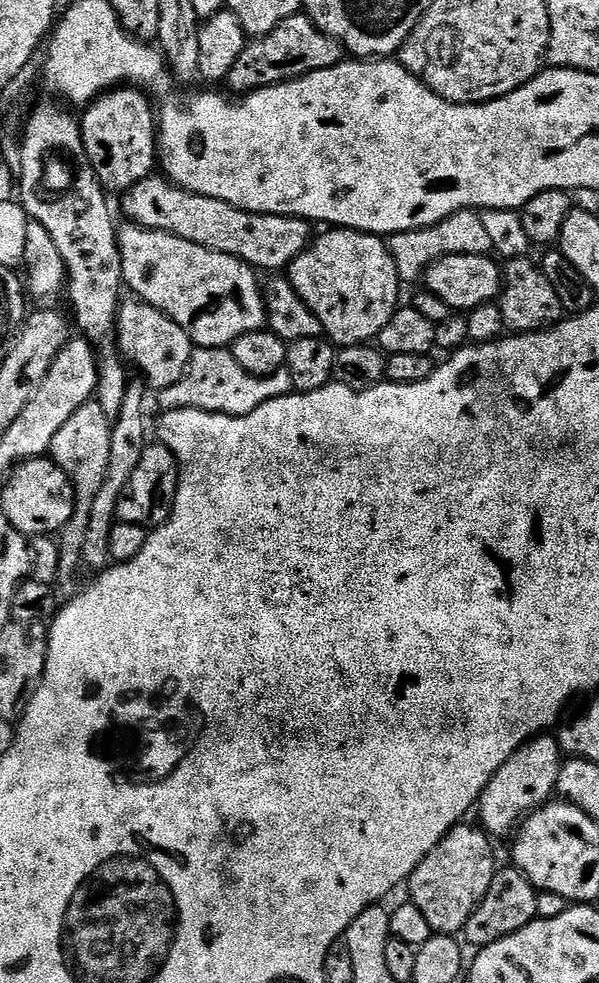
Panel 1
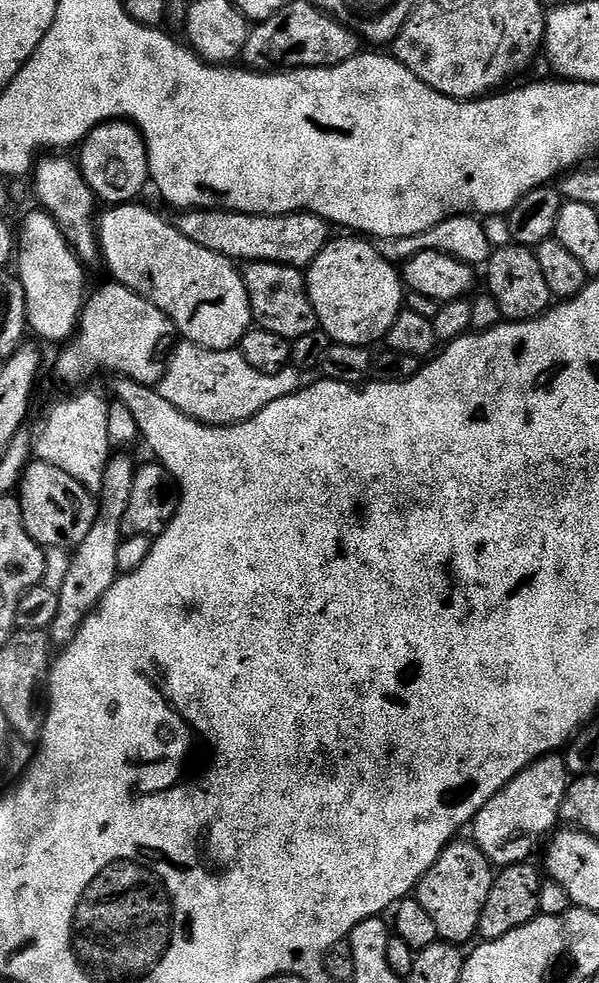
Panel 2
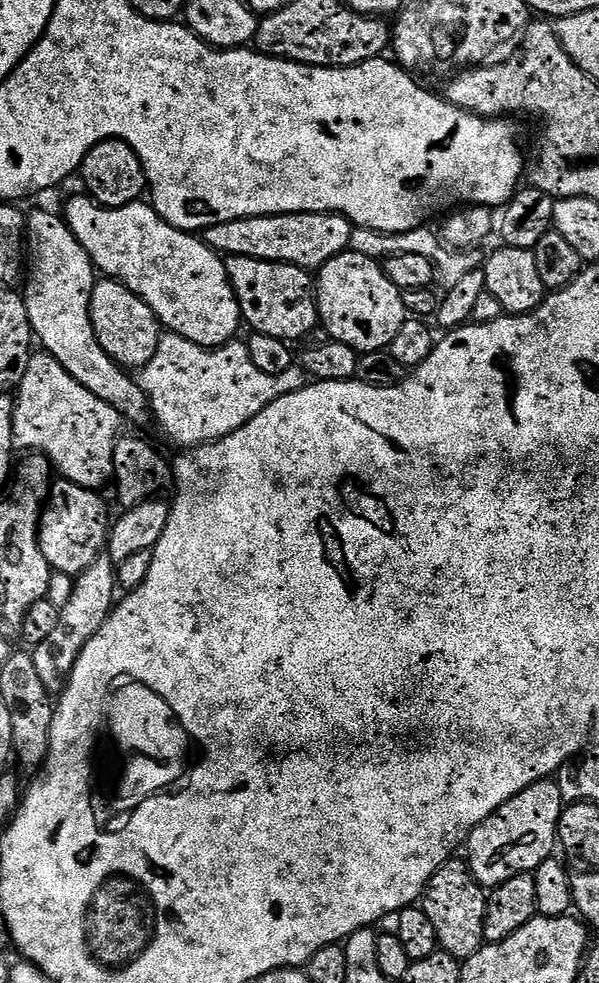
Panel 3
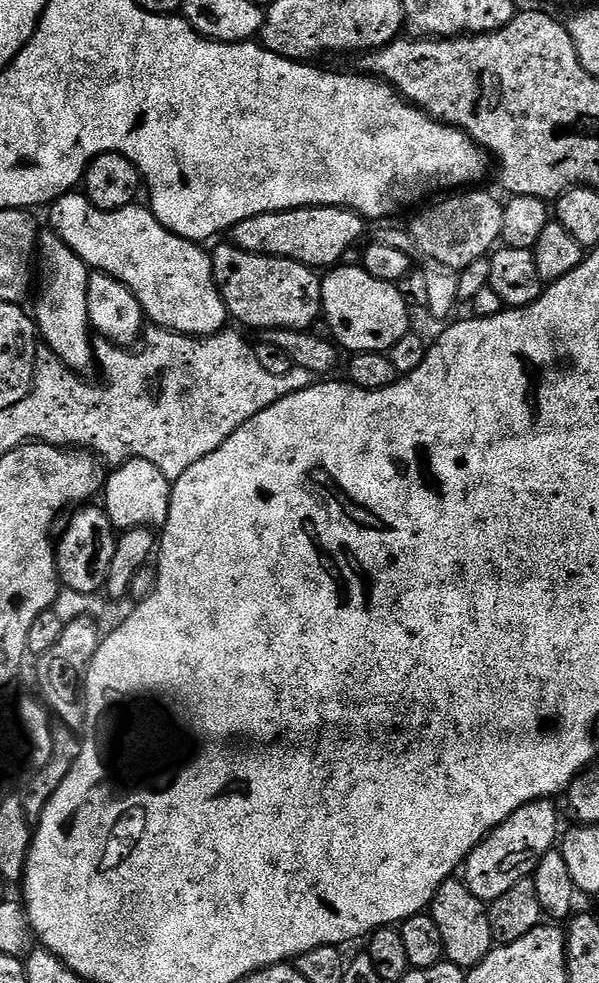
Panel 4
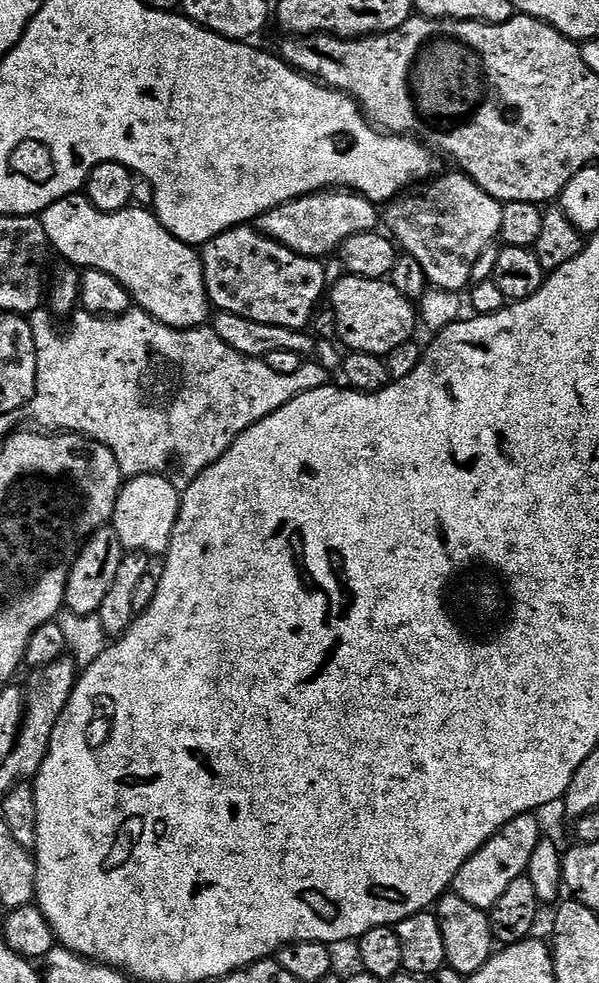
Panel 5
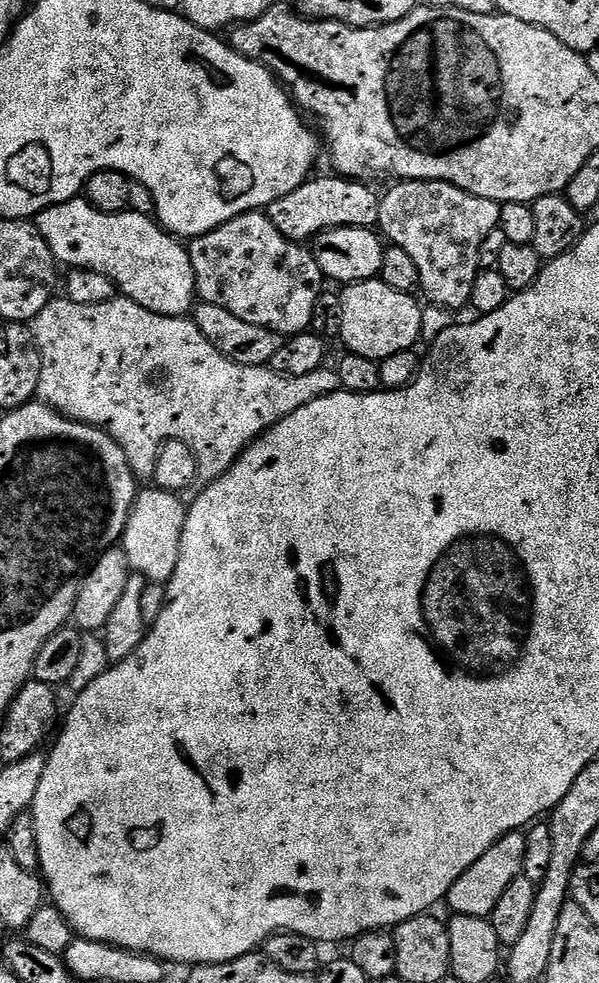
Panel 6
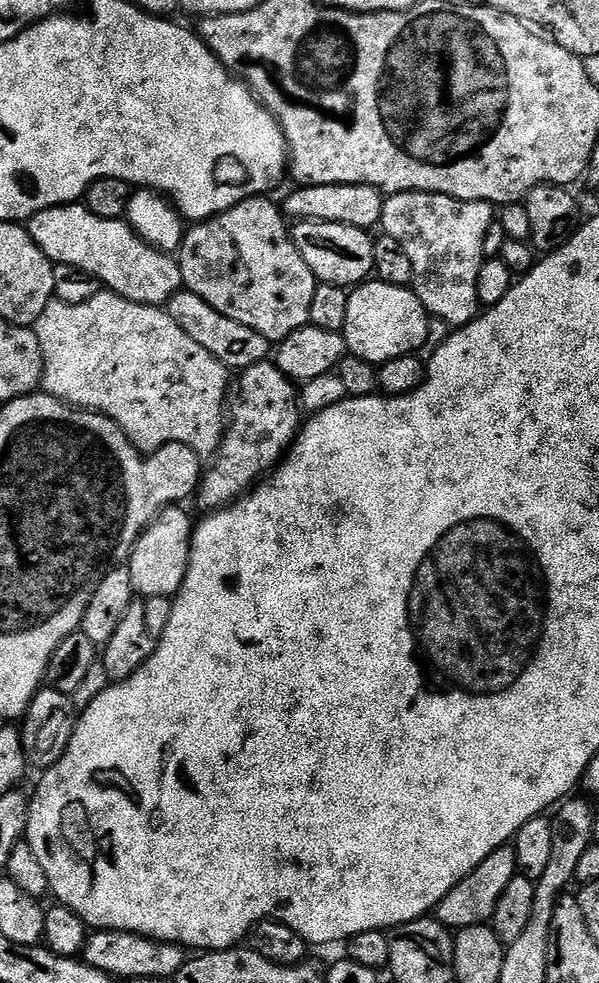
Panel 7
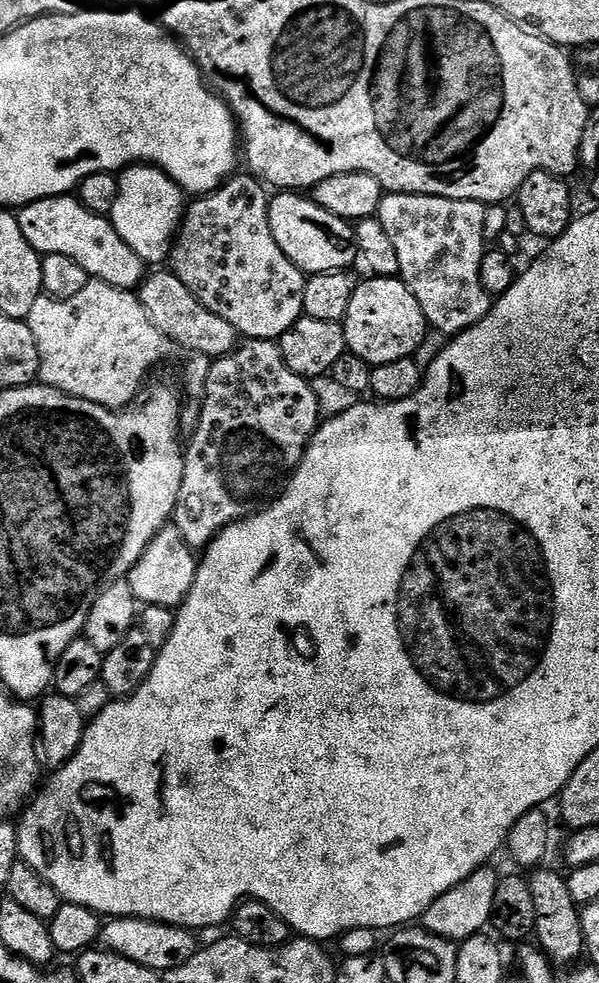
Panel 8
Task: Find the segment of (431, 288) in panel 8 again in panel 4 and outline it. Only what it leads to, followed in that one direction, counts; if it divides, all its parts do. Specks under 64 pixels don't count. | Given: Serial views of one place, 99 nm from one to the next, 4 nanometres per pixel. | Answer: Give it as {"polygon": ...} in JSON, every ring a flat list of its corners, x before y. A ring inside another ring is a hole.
{"polygon":[[464,190,459,194,449,195,444,198,449,198,449,200,444,200,441,204,436,204,433,208,418,213,412,220,412,228,410,227,411,243,422,255,429,256,433,265,449,270,459,270,470,266,470,262,478,262,478,258,488,256,501,243,504,204,501,201,496,201,488,192,468,191,472,190]]}

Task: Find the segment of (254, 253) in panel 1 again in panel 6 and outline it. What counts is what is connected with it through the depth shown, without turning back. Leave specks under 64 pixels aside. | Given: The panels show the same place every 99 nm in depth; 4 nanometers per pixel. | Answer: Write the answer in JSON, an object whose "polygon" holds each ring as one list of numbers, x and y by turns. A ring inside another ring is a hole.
{"polygon":[[339,175,320,176,304,181,298,190,278,198,266,209,270,222,278,226,280,233,288,240,311,241,319,232,331,228,371,228,380,223,380,196,372,188,360,184,356,178,341,178]]}

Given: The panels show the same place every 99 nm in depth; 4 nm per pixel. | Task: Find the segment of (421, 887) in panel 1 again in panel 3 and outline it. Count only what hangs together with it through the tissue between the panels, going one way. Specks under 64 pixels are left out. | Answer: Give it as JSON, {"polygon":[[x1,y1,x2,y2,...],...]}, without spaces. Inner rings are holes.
{"polygon":[[453,858,445,862,430,878,424,889,423,910,426,918,434,922,438,930,440,948,461,962,468,960,479,948,484,947,484,923,488,898,486,889,474,878,471,868,463,859]]}

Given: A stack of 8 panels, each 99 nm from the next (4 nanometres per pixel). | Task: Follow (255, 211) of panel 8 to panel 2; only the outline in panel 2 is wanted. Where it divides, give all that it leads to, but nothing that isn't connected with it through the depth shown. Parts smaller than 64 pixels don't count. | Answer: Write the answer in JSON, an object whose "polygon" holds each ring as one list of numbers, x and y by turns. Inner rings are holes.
{"polygon":[[254,260,243,265,242,275,255,327,282,334,282,338,290,341,306,338,306,334,317,331,316,311,308,296,306,276,301,269]]}

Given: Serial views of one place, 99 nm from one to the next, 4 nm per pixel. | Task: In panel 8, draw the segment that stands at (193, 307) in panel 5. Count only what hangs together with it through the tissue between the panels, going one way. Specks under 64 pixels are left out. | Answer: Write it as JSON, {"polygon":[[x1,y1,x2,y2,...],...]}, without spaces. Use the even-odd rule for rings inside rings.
{"polygon":[[71,195,58,196,54,200,40,200,37,204,25,206,19,209,18,219,22,226,22,234,26,234,26,242,30,242,30,246,34,246,34,250,40,253,41,257,65,256,70,258,78,262,78,266,82,266,82,270,86,270,93,281,109,284,115,288,136,290,146,280,144,260,138,258,138,254,134,254,134,250,130,250,126,242,122,242,118,230,114,230,111,219,94,214,85,208,79,199]]}

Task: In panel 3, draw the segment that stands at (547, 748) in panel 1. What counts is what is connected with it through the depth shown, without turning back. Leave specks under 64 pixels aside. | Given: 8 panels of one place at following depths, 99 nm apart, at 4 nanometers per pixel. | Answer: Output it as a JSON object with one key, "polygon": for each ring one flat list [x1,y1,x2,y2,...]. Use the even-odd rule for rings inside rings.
{"polygon":[[552,778,526,786,526,790,514,794,510,802,498,806,498,810,479,824,466,841,466,863,476,881,491,890,502,882,510,882,510,878,518,874,535,873,542,862,553,859,555,852,552,851,558,848,558,822,565,807,562,790]]}

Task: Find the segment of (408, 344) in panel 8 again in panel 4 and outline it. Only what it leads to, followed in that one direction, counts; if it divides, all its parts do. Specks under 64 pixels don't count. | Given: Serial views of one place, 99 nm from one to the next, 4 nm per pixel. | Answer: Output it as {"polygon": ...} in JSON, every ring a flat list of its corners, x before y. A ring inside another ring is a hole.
{"polygon":[[347,264,331,269,320,281,322,319,330,326,332,340,345,353,383,352,387,354,394,346,394,342,398,342,398,338,402,338,410,330,408,303,402,298,397,285,378,282,378,278,366,274,363,266,356,265,355,268,354,265]]}

